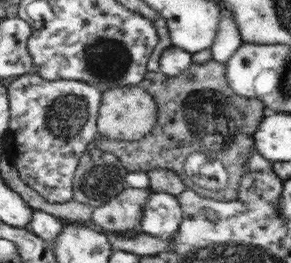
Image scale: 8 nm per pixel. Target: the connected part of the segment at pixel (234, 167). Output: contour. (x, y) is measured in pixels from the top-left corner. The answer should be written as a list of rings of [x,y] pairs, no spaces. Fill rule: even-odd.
[[[216,58],[208,62],[194,62],[180,76],[169,77],[161,70],[147,72],[147,77],[141,82],[155,98],[159,107],[158,123],[152,134],[138,141],[116,141],[100,136],[94,146],[100,150],[118,155],[123,160],[124,168],[129,173],[151,173],[155,170],[176,172],[184,178],[184,182],[194,186],[190,191],[200,196],[230,202],[238,200],[242,189],[241,182],[245,163],[254,153],[254,138],[252,134],[263,122],[265,105],[258,99],[246,98],[235,93],[229,85],[227,70],[224,63]],[[194,153],[203,153],[206,157],[221,160],[229,171],[229,186],[222,191],[208,191],[188,177],[185,172],[185,162]]]

